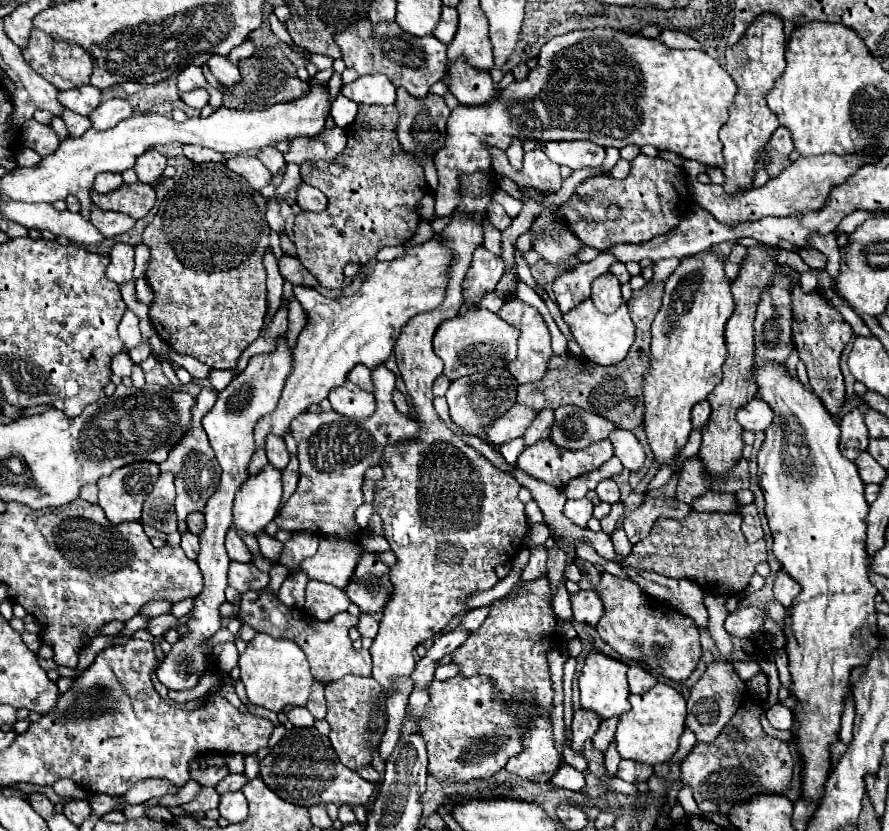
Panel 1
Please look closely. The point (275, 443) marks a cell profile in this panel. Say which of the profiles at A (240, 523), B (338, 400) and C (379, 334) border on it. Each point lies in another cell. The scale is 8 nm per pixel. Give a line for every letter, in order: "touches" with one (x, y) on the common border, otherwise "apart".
A: touches (274, 467)
B: apart
C: touches (273, 435)

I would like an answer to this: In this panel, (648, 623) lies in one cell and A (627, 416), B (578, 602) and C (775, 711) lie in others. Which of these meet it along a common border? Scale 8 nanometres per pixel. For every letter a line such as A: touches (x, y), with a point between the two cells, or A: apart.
A: apart
B: touches (603, 606)
C: apart

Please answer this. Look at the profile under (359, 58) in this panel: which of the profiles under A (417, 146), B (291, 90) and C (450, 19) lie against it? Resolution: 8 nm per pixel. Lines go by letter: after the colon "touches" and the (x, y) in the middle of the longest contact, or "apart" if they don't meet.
A: touches (411, 94)
B: apart
C: touches (439, 40)

